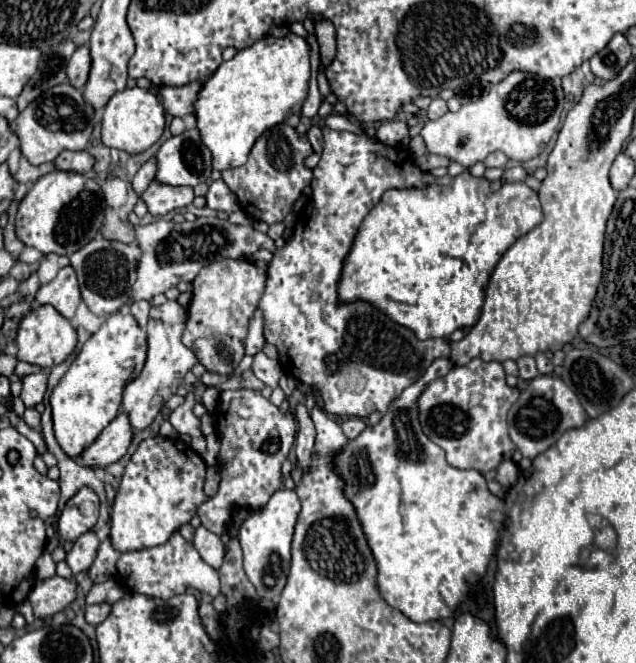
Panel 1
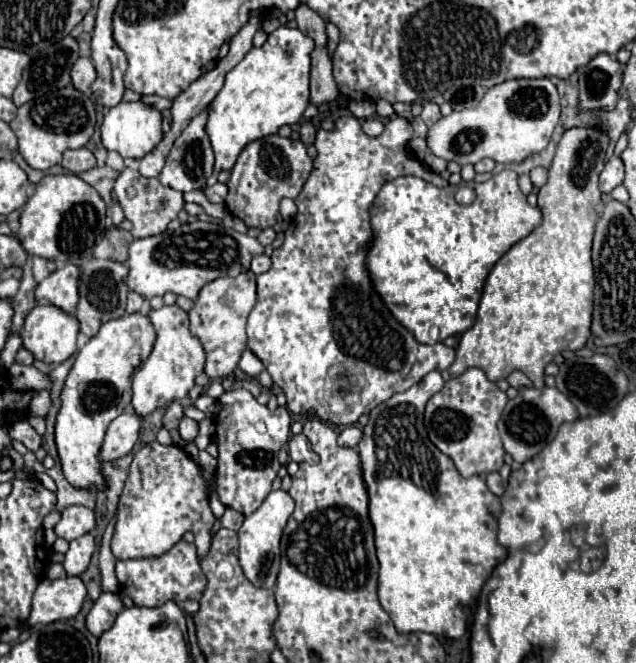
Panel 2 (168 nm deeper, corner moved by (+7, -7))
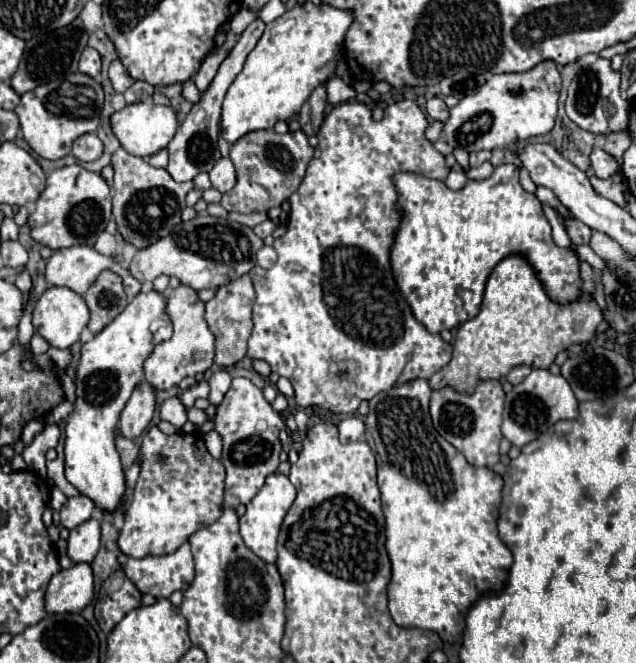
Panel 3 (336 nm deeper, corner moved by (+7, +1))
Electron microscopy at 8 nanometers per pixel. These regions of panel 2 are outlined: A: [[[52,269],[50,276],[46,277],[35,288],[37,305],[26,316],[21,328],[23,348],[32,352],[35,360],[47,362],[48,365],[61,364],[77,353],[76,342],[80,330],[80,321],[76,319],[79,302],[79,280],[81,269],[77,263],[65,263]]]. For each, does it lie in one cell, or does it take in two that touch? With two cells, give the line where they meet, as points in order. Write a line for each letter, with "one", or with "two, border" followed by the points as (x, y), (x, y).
A: two, border (38, 304), (40, 302), (53, 303), (74, 315)

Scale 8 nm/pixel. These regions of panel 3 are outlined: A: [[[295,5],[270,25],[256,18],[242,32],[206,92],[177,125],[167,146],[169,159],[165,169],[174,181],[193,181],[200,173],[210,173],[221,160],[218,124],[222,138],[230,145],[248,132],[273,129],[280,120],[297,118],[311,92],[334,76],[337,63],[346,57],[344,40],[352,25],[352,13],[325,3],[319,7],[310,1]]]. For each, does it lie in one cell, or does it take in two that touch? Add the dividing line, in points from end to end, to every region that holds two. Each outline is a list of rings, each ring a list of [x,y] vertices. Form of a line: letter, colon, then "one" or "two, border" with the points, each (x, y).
A: two, border (267, 25), (247, 54), (240, 71), (225, 91), (220, 107), (219, 123)

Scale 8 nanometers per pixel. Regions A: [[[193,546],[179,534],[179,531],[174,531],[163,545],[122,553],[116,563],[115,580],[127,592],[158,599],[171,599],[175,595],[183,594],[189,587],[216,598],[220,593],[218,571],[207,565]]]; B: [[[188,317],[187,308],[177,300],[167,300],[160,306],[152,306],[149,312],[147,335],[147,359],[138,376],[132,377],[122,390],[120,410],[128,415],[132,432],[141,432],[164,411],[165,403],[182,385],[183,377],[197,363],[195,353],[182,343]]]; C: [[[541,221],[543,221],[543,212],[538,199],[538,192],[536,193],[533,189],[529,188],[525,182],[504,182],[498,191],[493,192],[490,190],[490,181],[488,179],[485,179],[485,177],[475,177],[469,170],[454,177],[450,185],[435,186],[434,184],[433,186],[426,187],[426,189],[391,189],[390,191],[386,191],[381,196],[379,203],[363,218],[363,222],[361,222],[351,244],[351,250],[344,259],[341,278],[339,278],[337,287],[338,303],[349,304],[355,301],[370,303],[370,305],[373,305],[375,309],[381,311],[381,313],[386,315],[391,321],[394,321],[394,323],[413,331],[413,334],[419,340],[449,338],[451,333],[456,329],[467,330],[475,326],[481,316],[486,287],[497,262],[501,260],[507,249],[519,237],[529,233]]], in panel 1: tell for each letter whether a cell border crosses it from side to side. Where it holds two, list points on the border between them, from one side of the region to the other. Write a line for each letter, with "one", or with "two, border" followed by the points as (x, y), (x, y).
A: one
B: one
C: one

